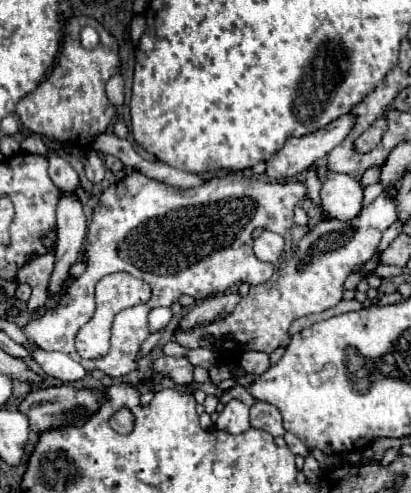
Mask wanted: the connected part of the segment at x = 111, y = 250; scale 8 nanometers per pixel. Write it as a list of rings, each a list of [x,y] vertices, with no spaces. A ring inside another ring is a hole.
[[[132,170],[102,192],[88,228],[84,252],[86,272],[70,282],[52,310],[24,326],[28,342],[46,352],[64,352],[84,368],[104,370],[112,378],[132,372],[136,368],[134,358],[140,344],[150,336],[146,316],[152,308],[172,306],[182,294],[206,300],[214,294],[222,294],[234,284],[262,284],[272,276],[274,266],[254,256],[250,234],[254,228],[268,228],[284,236],[292,226],[294,206],[304,196],[306,186],[302,182],[270,184],[236,172],[214,176],[196,188],[176,188],[162,180],[148,178],[140,170]],[[114,272],[128,272],[144,278],[152,288],[152,298],[146,304],[118,312],[112,324],[110,352],[96,360],[84,360],[74,348],[76,332],[96,312],[96,282]]]

